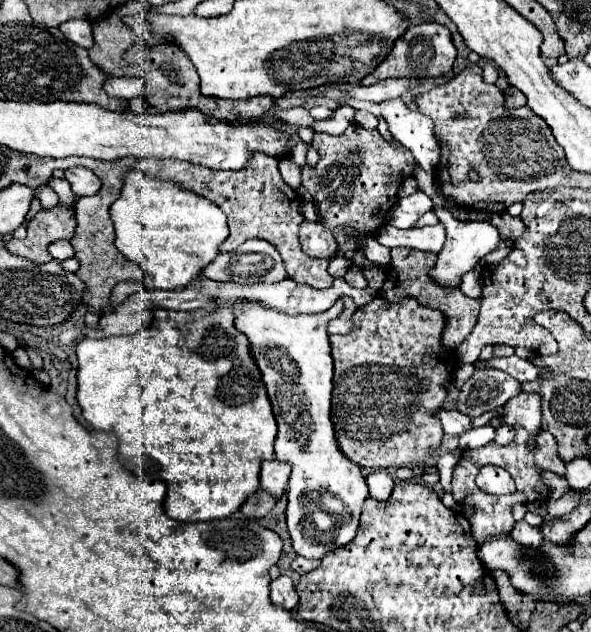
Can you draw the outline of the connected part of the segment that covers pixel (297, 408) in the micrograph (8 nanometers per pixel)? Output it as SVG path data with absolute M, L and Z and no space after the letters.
M338 299L326 313L320 315L282 315L272 307L260 307L260 303L238 303L234 309L234 325L250 341L250 353L258 361L258 369L272 401L272 411L278 423L276 435L276 459L292 465L292 475L288 481L288 531L292 537L294 551L306 559L322 559L328 551L350 543L356 535L360 509L368 497L366 479L360 467L342 455L334 439L334 425L330 421L330 397L332 397L332 355L328 341L328 323L342 315L342 299Z

